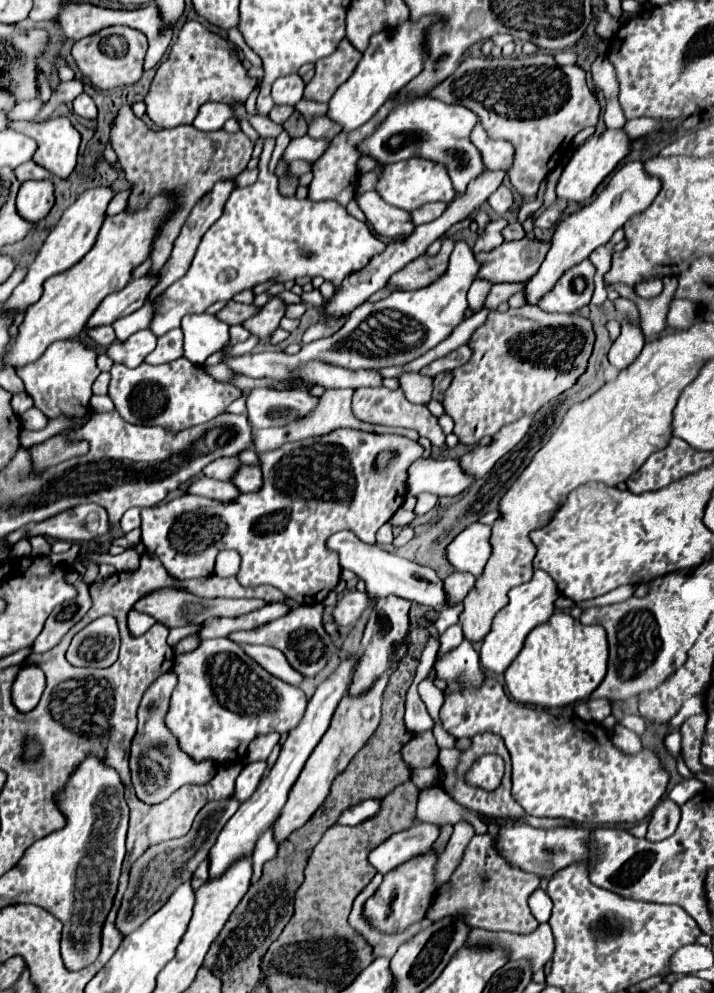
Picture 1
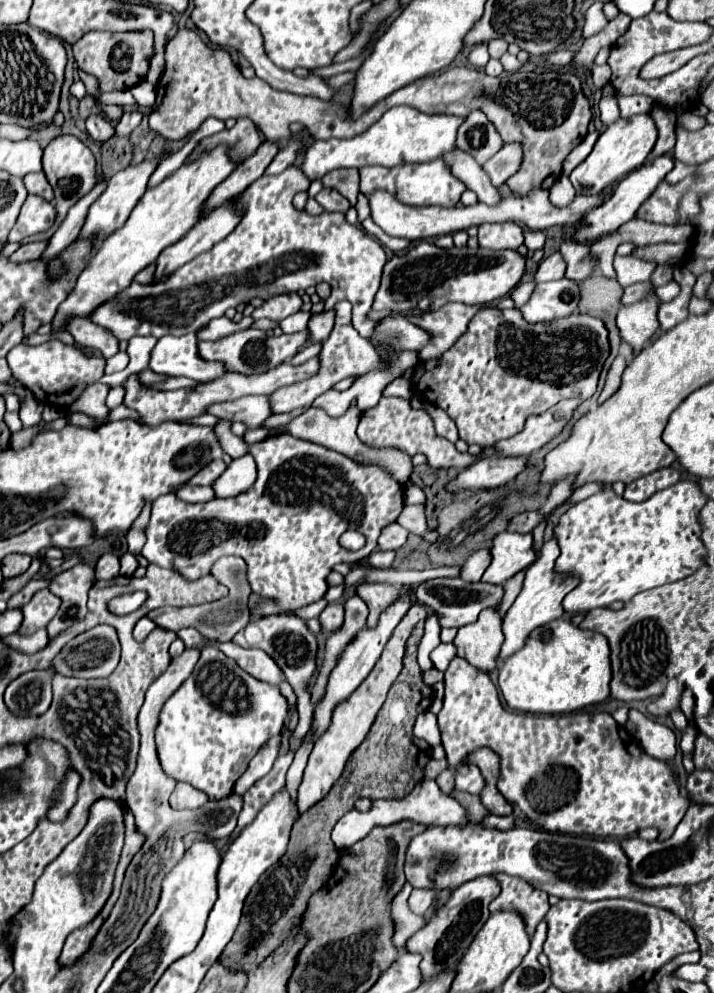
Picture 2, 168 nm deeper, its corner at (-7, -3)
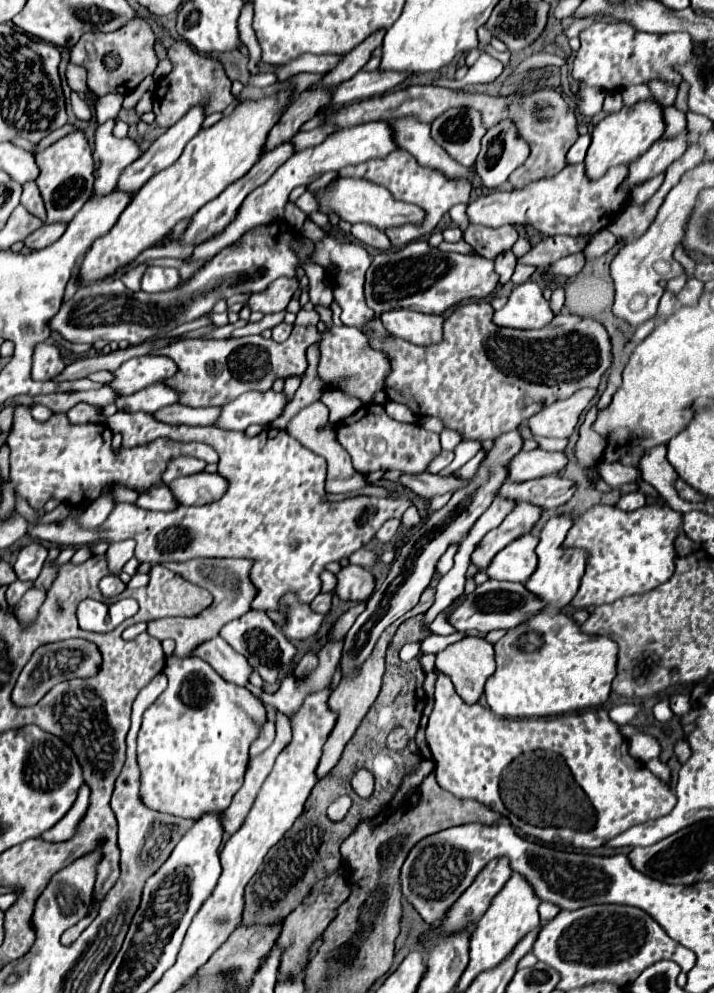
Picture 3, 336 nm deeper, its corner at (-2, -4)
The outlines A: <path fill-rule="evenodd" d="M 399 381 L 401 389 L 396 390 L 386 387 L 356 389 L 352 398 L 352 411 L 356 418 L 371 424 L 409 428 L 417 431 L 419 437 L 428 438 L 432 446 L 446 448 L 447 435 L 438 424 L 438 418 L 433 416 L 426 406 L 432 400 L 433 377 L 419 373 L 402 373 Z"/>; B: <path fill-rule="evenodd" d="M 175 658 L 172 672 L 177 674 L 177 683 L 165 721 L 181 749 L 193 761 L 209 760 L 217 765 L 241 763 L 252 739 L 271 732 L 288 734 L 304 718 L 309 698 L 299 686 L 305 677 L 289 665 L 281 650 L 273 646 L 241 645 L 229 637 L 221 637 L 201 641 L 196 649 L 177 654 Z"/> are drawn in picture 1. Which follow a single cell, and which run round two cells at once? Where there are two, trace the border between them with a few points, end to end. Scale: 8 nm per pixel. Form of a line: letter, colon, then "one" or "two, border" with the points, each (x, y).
A: two, border (401, 389), (410, 401), (425, 406)
B: two, border (241, 645), (242, 649), (250, 657), (255, 659), (270, 673), (292, 685), (298, 686)

